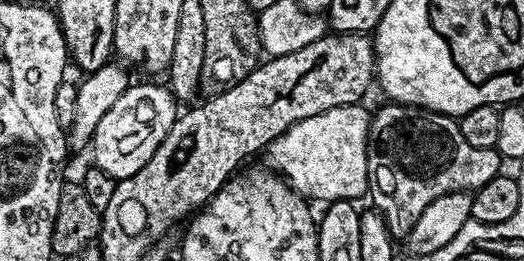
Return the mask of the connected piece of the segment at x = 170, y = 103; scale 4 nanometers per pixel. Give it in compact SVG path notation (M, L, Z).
M150 82L143 86L131 84L122 93L120 100L116 100L116 104L112 104L108 112L104 112L100 124L96 124L92 143L93 165L108 172L108 176L116 180L136 176L136 172L140 172L140 168L144 168L144 164L152 160L152 152L160 148L164 136L168 136L179 113L179 103L165 85L153 86Z

